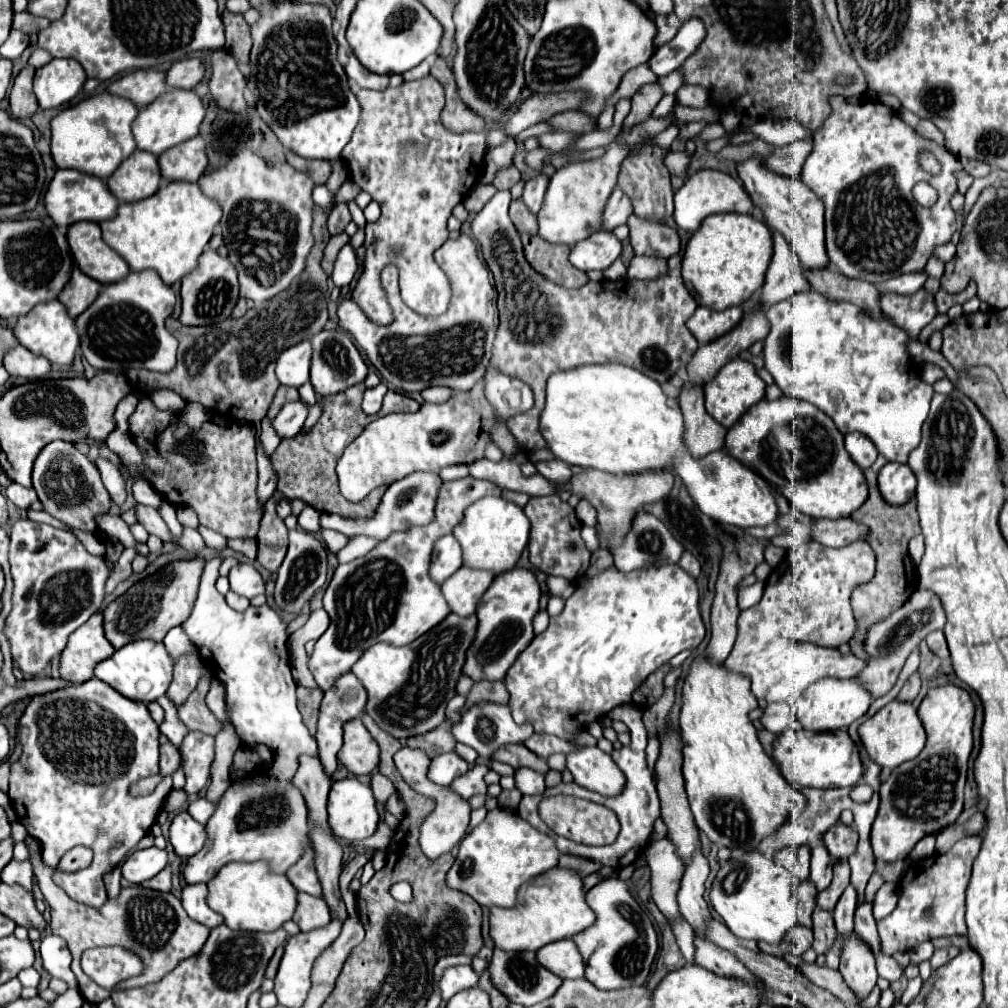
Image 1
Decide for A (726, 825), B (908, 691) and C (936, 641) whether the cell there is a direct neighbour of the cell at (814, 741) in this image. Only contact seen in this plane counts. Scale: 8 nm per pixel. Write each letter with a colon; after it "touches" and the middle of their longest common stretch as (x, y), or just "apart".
A: touches (783, 772)
B: apart
C: apart

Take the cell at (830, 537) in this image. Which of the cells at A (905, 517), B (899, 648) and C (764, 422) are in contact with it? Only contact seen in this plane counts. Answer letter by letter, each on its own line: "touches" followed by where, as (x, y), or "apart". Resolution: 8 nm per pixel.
A: touches (864, 524)
B: apart
C: touches (833, 518)

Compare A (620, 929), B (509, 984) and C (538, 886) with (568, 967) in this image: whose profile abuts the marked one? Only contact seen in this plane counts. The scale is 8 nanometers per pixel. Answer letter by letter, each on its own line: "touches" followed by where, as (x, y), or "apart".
A: touches (581, 955)
B: touches (546, 967)
C: touches (553, 942)

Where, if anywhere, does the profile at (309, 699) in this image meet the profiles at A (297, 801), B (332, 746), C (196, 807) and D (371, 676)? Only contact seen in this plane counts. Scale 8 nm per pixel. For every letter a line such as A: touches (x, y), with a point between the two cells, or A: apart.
A: touches (300, 711)
B: touches (318, 708)
C: apart
D: apart

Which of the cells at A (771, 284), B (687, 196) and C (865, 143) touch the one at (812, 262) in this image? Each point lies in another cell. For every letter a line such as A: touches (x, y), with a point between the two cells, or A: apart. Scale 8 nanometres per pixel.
A: touches (792, 249)
B: touches (747, 193)
C: touches (823, 217)

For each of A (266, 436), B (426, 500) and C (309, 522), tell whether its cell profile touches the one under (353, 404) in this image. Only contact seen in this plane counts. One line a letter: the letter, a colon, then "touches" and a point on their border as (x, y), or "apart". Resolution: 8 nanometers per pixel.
A: touches (277, 446)
B: touches (352, 517)
C: touches (314, 508)

